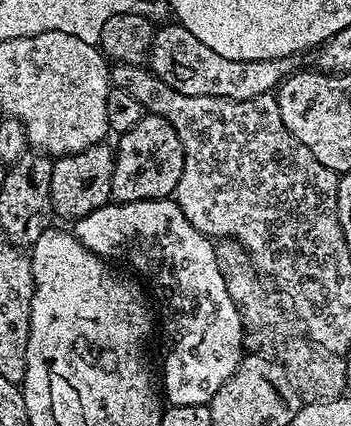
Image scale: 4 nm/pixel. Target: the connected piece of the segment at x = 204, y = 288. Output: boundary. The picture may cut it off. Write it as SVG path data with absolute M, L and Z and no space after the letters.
M171 197L136 203L112 201L74 220L73 234L85 249L102 256L104 260L120 259L128 263L132 267L130 270L145 284L157 308L158 330L159 327L163 330L162 398L172 407L210 403L213 393L217 393L217 389L221 389L221 385L225 385L225 381L237 373L237 365L245 354L243 322L239 310L233 305L233 297L229 297L229 289L225 289L225 277L221 277L215 256L215 243L193 226Z

